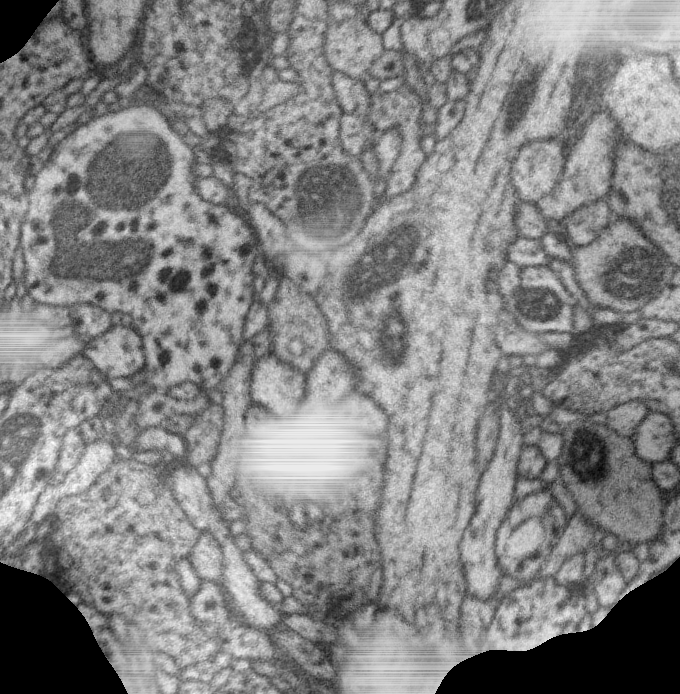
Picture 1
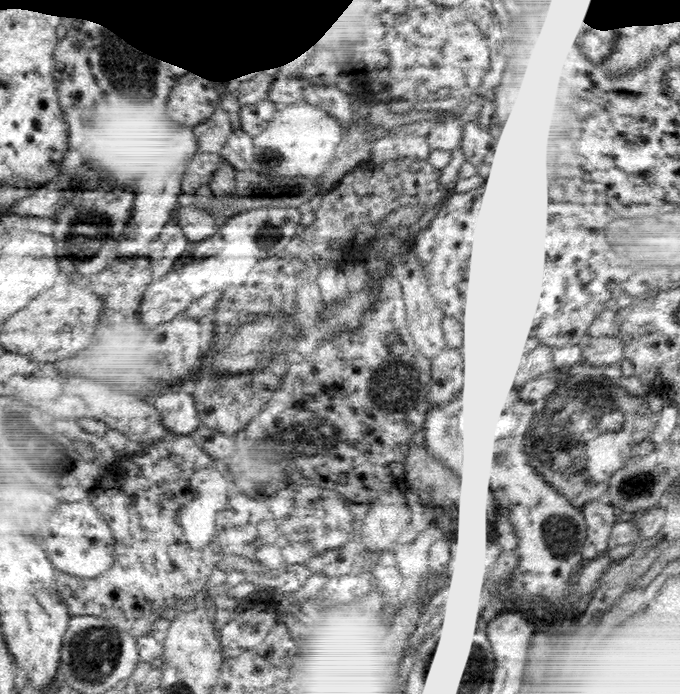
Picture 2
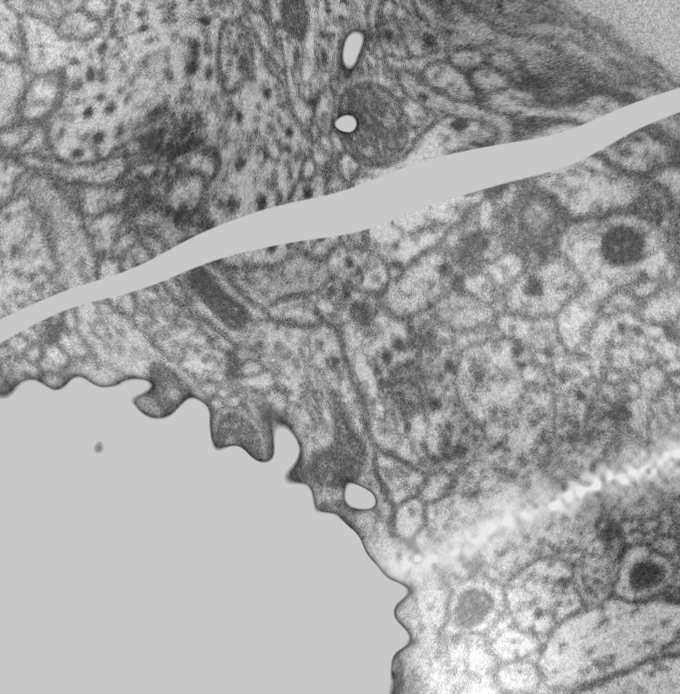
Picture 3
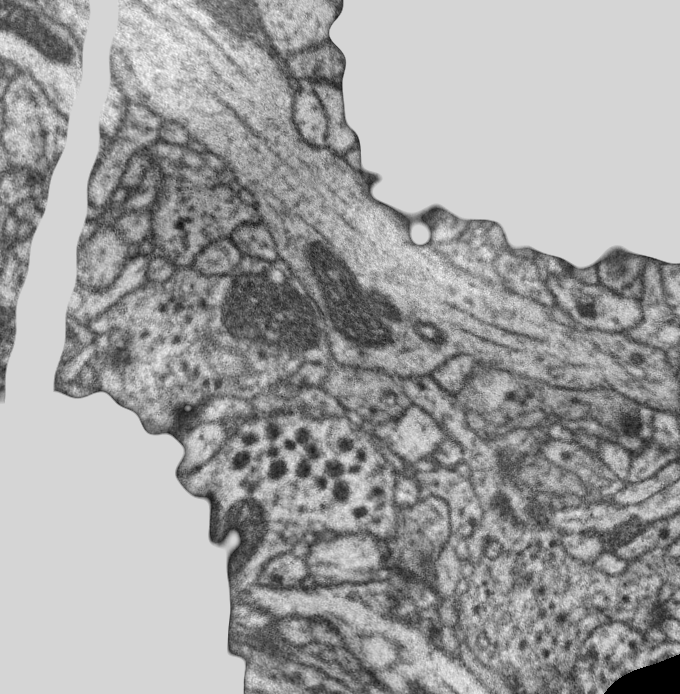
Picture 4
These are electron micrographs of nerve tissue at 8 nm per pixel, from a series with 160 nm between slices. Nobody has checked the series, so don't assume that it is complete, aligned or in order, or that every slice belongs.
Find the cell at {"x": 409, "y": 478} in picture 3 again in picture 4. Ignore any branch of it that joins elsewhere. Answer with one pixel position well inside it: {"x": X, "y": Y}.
{"x": 256, "y": 238}

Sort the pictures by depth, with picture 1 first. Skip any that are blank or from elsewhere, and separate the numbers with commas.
1, 4, 3, 2

